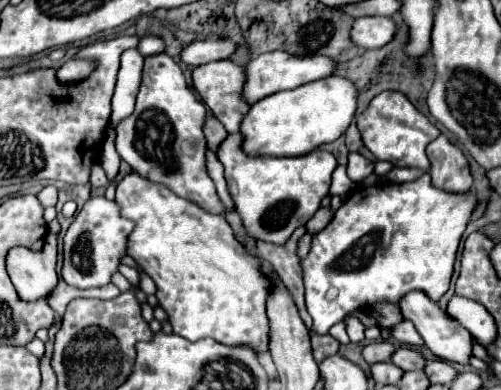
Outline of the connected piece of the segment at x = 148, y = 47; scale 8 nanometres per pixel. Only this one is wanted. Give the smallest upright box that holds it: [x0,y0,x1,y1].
[138,36,165,57]

